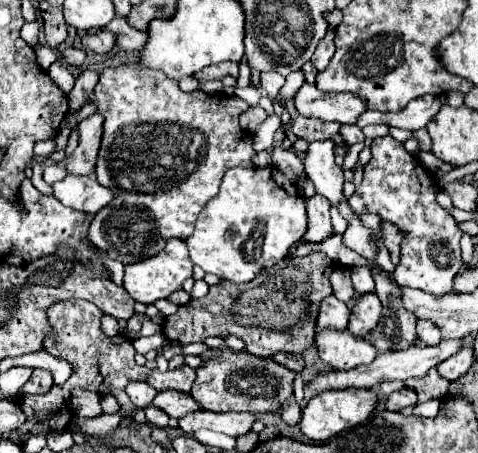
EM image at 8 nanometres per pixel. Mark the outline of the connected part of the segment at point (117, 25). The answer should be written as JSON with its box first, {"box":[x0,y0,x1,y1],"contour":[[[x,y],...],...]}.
{"box":[104,16,146,52],"contour":[[[116,16],[116,20],[112,20],[112,24],[108,24],[108,28],[104,28],[104,30],[112,32],[116,36],[116,48],[124,50],[124,52],[142,48],[144,40],[146,40],[146,32],[130,28],[124,16]]]}

